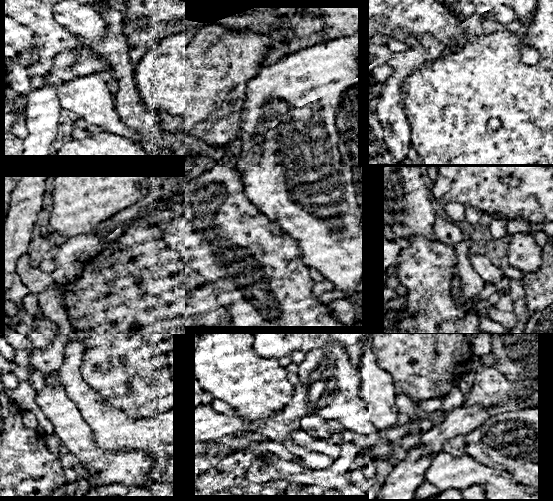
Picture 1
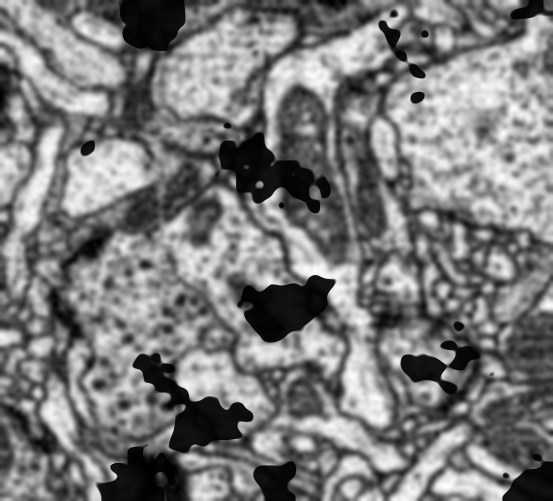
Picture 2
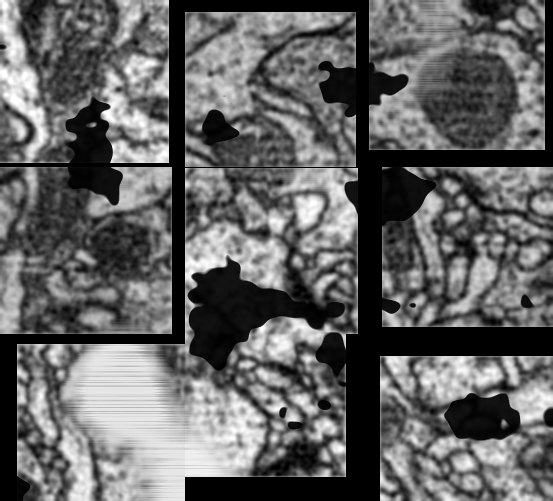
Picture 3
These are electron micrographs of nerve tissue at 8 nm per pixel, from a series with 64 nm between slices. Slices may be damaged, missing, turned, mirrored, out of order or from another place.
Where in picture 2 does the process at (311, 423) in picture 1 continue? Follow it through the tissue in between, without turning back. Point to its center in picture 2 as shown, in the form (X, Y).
(301, 445)

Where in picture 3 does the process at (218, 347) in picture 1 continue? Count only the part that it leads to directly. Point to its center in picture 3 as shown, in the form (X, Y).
(226, 432)

